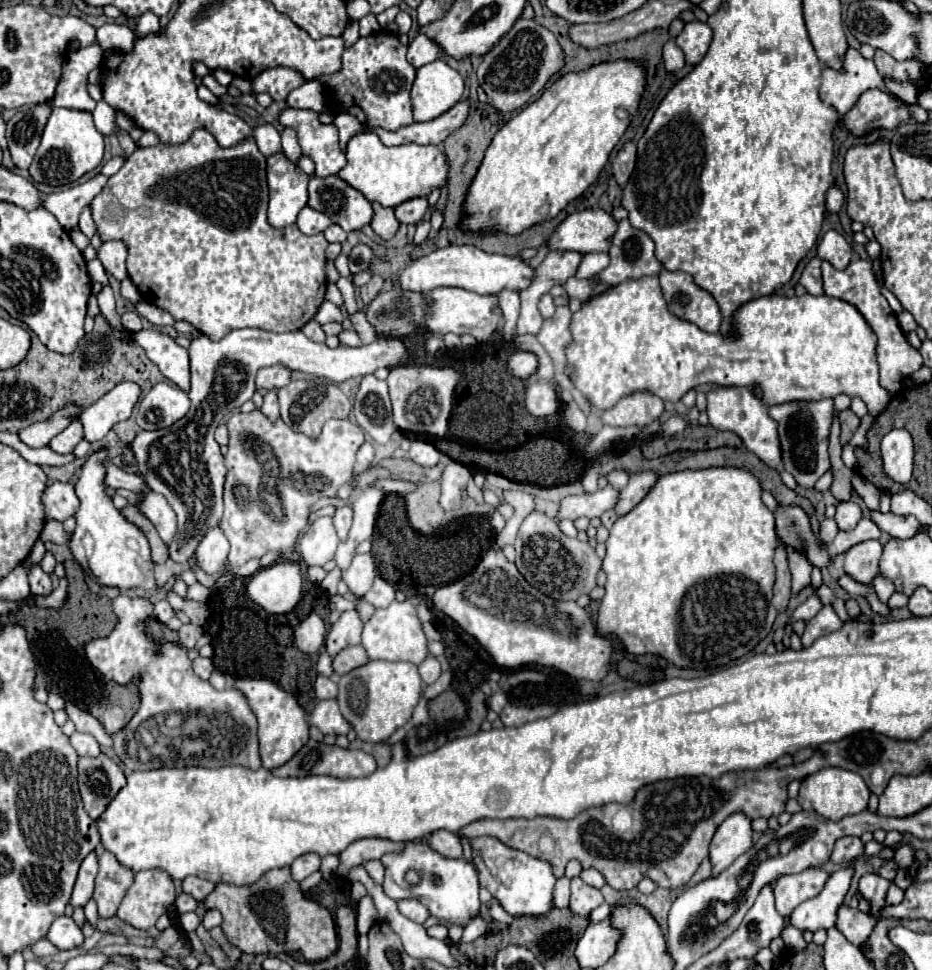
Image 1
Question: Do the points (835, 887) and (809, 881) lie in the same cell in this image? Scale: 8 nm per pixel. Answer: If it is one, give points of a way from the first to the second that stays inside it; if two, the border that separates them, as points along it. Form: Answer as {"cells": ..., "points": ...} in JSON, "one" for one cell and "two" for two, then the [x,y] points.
{"cells":"two","points":[[789,916],[801,903],[817,897],[825,888],[825,883],[829,880],[830,875]]}

